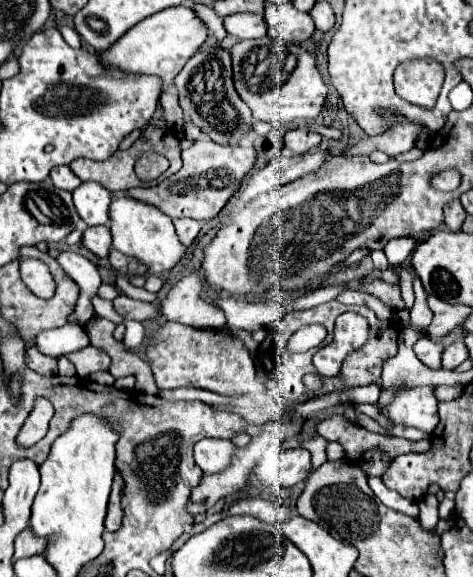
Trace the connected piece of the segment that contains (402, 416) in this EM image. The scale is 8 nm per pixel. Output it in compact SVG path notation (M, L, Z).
M409 386L399 388L393 402L379 410L387 420L433 433L439 424L437 416L437 398L433 386Z

